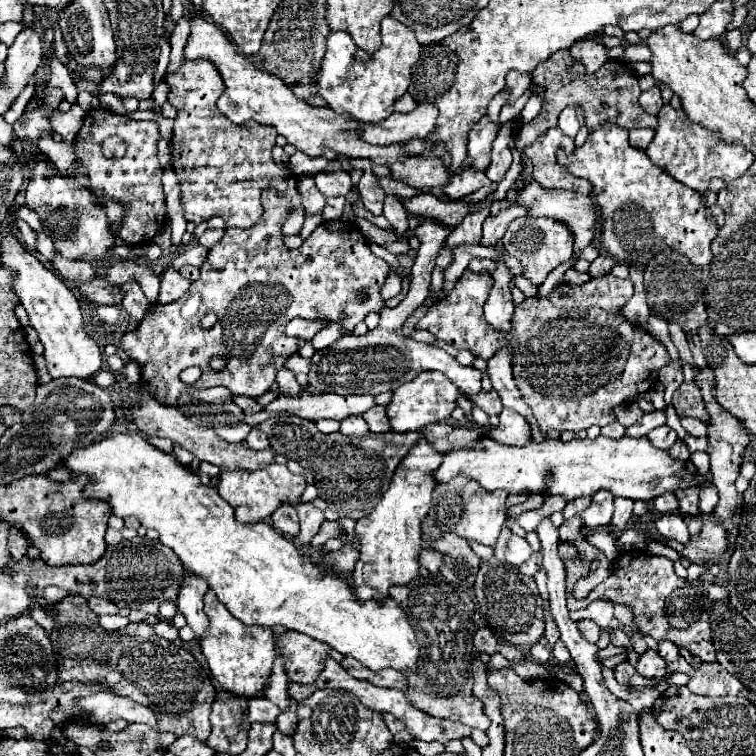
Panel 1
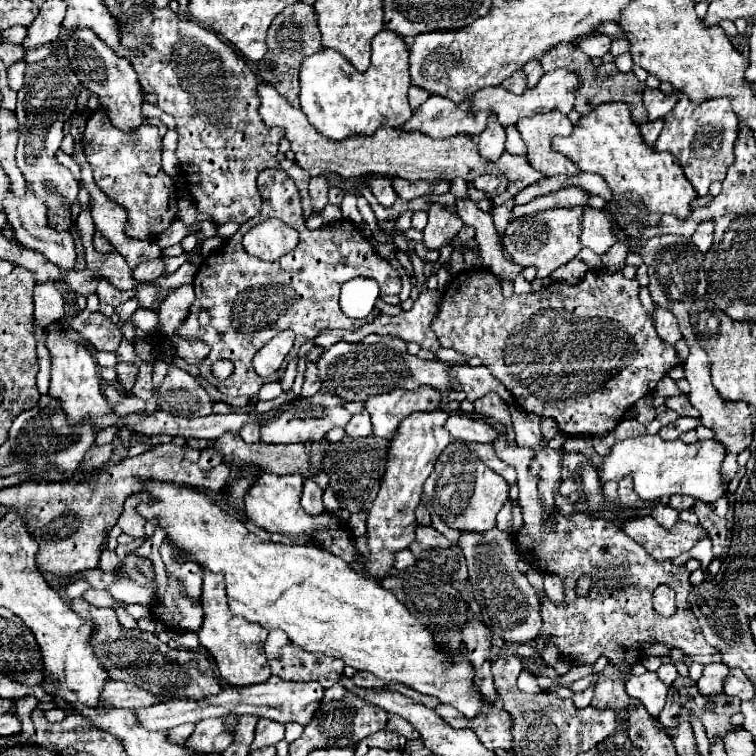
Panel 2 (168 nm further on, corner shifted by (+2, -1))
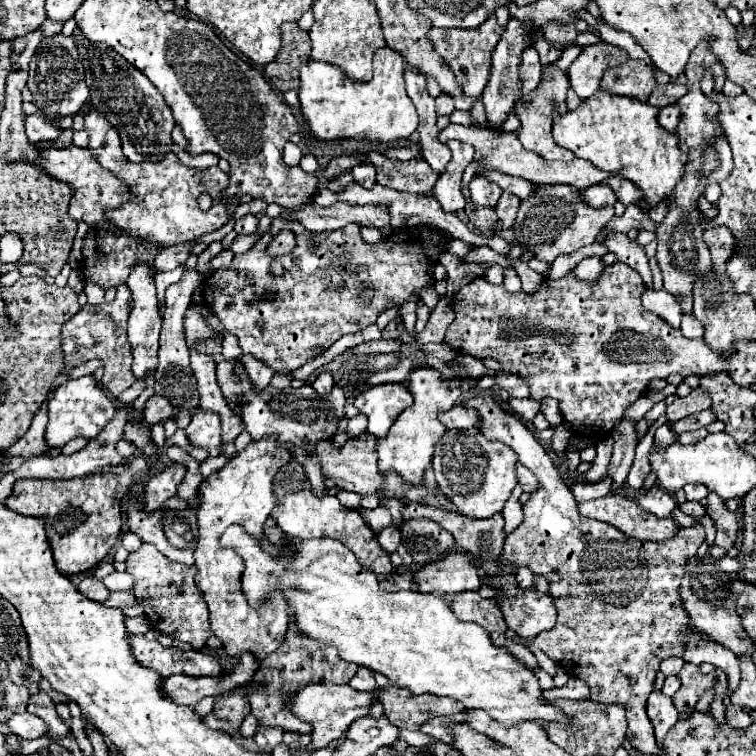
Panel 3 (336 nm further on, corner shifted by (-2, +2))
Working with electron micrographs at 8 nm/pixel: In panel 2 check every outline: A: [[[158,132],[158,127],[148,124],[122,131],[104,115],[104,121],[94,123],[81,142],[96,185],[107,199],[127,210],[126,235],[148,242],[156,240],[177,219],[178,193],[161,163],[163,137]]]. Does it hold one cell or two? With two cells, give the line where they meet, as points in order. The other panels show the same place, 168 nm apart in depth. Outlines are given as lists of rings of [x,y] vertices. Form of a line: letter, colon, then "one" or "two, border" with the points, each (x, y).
A: one

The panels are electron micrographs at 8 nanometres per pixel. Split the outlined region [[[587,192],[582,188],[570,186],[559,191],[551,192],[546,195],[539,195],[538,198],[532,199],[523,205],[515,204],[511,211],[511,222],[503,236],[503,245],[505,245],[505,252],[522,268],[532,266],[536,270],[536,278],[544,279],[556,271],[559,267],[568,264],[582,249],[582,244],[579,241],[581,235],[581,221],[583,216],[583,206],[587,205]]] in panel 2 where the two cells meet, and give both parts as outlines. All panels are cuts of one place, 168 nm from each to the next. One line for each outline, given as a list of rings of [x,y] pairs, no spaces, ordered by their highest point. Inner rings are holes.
[[[573,186],[551,192],[550,194],[539,195],[538,198],[534,198],[523,205],[515,204],[511,211],[511,219],[535,215],[549,209],[585,206],[587,205],[587,196],[587,192],[583,191],[582,188]]]
[[[583,206],[557,208],[541,211],[535,215],[528,215],[513,219],[503,236],[505,252],[522,268],[532,266],[536,270],[536,278],[544,279],[559,267],[568,264],[582,249],[579,241],[581,235],[581,221]]]

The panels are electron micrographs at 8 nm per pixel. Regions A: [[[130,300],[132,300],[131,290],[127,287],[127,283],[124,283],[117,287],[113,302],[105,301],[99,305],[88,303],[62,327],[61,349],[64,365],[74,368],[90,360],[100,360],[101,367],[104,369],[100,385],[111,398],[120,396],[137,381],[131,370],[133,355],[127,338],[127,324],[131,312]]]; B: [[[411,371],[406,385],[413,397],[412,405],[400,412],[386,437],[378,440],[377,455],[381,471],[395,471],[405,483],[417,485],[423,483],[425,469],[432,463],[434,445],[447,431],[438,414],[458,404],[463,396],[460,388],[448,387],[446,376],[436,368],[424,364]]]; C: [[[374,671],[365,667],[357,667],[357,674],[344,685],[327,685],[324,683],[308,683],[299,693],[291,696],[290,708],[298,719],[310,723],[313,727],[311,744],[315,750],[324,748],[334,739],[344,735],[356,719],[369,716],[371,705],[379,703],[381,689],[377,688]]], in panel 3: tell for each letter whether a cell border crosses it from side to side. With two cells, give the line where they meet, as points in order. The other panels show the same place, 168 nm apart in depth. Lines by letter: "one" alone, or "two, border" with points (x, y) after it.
A: one
B: one
C: two, border (348, 684), (362, 691), (376, 687)

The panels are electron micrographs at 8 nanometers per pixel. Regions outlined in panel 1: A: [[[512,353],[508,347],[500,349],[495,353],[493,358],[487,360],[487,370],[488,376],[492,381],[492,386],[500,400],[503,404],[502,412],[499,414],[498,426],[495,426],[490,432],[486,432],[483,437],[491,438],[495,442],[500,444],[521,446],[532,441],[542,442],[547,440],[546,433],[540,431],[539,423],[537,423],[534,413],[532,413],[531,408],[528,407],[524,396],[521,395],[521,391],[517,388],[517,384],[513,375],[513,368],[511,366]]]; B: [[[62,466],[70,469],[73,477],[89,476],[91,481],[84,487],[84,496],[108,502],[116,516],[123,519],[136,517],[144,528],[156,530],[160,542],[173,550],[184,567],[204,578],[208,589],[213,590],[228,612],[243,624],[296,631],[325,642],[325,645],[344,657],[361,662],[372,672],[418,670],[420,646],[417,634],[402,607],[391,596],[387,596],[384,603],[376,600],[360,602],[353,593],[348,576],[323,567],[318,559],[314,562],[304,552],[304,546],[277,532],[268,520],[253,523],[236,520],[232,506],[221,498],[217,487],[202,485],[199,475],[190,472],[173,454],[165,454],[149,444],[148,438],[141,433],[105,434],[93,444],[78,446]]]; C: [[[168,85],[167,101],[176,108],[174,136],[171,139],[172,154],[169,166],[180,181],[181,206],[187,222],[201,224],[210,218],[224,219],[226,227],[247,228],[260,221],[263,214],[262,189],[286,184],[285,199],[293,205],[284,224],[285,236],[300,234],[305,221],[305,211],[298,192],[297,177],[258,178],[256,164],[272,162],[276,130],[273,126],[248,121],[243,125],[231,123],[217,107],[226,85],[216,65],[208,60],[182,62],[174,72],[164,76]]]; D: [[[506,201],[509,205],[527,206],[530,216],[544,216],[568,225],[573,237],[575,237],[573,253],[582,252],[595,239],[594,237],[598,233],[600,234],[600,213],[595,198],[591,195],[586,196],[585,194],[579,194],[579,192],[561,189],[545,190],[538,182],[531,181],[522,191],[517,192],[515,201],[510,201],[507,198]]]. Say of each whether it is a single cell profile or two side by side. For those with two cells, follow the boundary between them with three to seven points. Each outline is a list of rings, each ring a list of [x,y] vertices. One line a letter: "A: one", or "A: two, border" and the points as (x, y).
A: two, border (504, 408), (511, 409), (524, 419), (528, 425), (528, 432), (531, 438)
B: one
C: one
D: one

